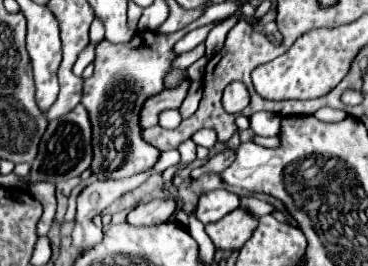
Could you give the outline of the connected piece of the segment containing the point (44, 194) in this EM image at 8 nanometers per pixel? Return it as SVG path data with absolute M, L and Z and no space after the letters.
M35 183L35 185L31 185L29 193L43 205L43 217L39 221L39 235L47 235L47 231L51 229L53 217L55 217L55 185L53 183Z

